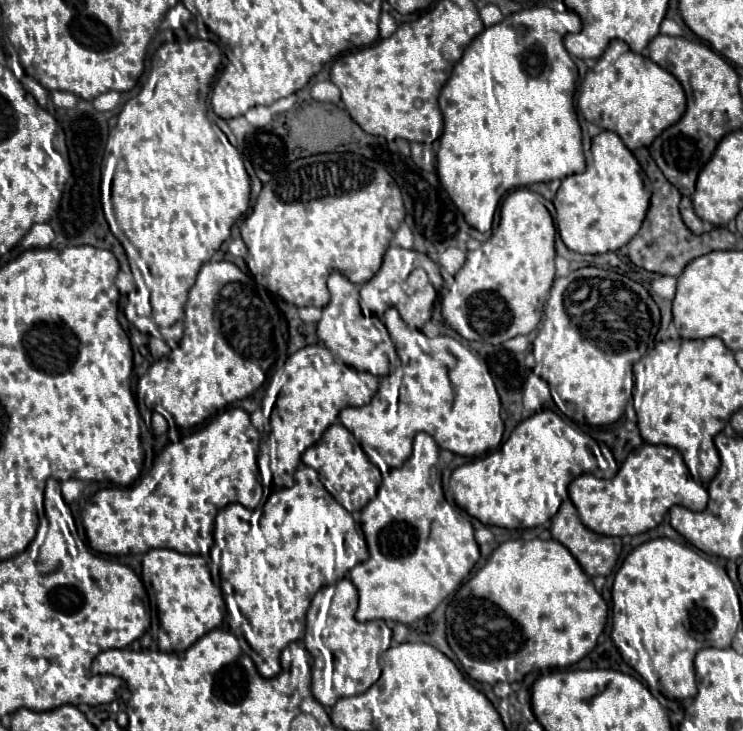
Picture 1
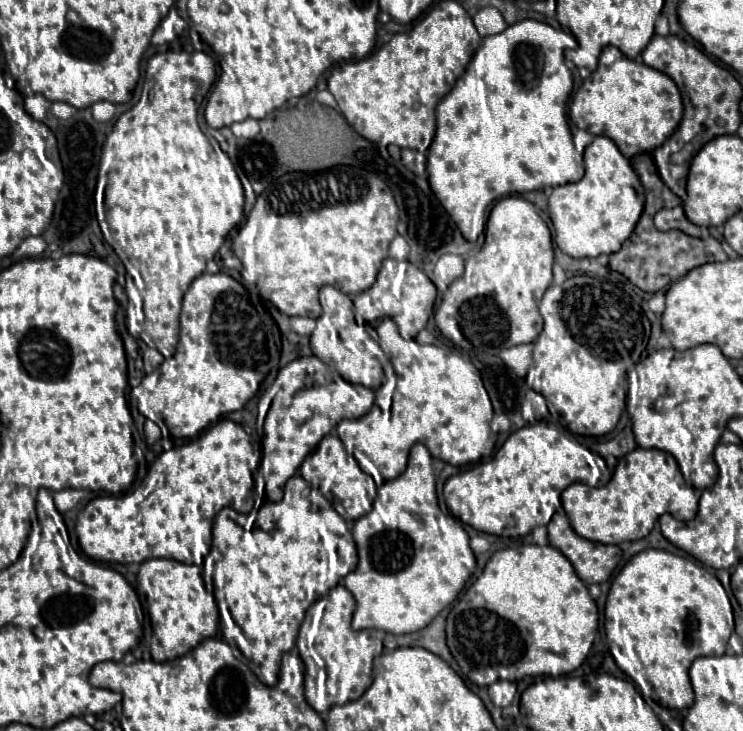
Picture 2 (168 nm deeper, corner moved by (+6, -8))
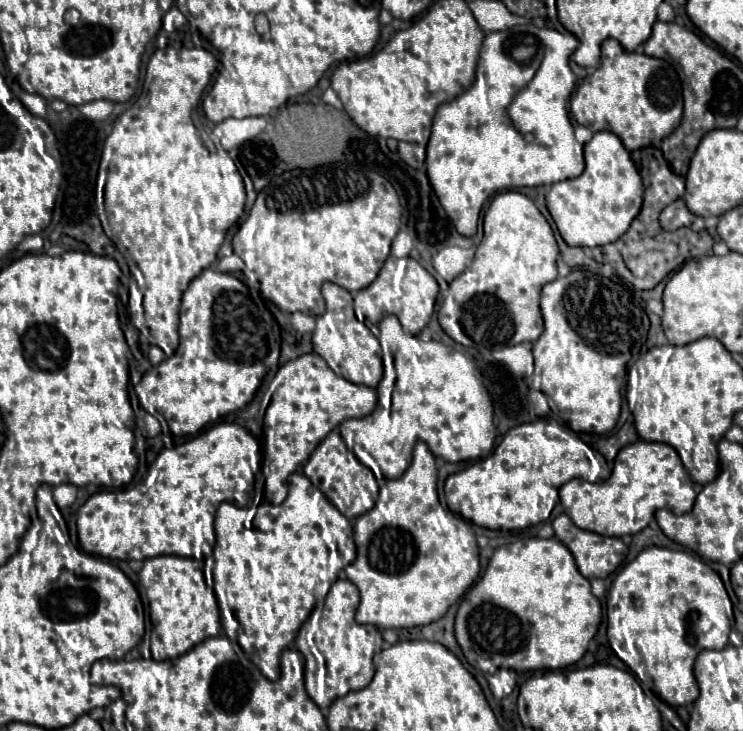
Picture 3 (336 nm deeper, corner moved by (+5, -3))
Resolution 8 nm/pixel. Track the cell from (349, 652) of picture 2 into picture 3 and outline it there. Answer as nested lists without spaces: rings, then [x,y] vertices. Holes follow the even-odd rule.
[[[348,579],[336,581],[330,587],[328,597],[316,606],[305,621],[295,640],[296,648],[304,659],[306,692],[322,713],[328,713],[328,707],[336,697],[343,697],[348,691],[364,689],[364,685],[368,685],[374,677],[372,657],[382,649],[382,634],[375,626],[358,625],[354,621],[356,607],[358,589]]]

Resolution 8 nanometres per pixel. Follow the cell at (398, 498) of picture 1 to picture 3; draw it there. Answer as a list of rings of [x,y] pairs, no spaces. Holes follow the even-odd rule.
[[[426,443],[414,447],[414,459],[400,479],[386,481],[380,487],[374,509],[358,517],[354,523],[356,559],[346,567],[346,577],[360,591],[358,623],[370,623],[380,629],[408,629],[438,621],[448,607],[460,600],[474,584],[480,573],[478,545],[472,525],[460,515],[440,505],[437,492],[437,469],[434,455]]]

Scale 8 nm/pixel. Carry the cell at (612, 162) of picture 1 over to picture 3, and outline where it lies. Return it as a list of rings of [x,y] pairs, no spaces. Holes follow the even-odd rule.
[[[598,131],[594,137],[584,145],[585,169],[579,177],[555,183],[546,195],[546,207],[562,239],[572,247],[598,247],[616,241],[620,235],[626,233],[628,225],[634,221],[643,203],[644,187],[637,167],[632,163],[630,153],[624,149],[620,137],[612,131]]]

